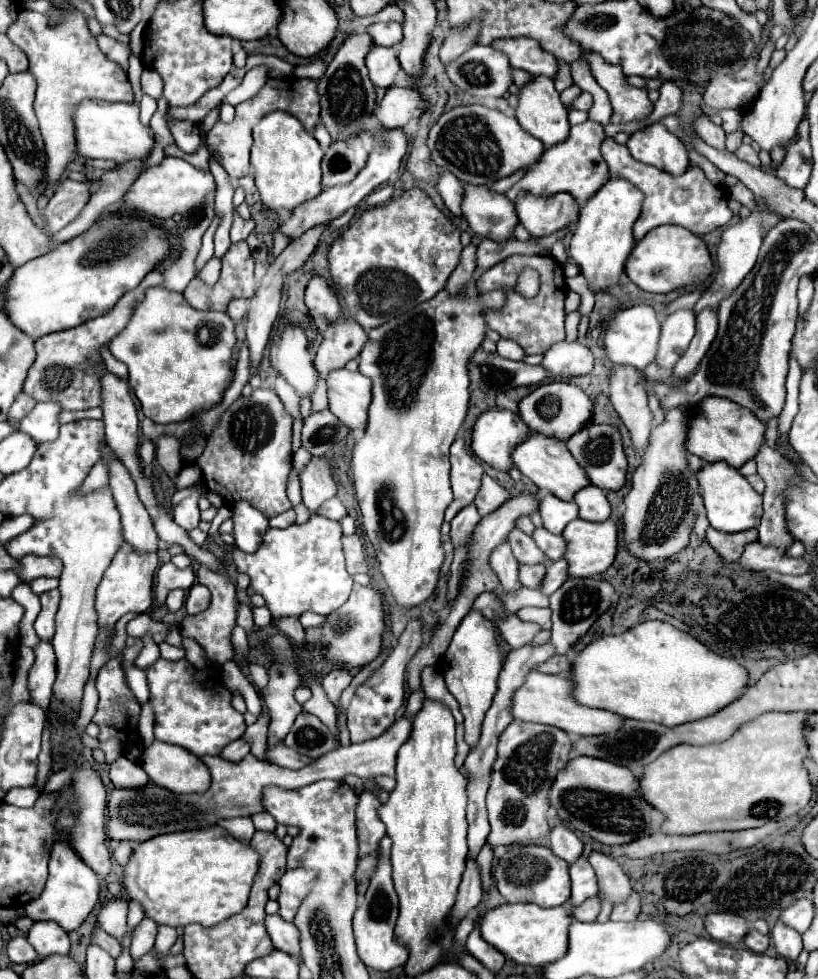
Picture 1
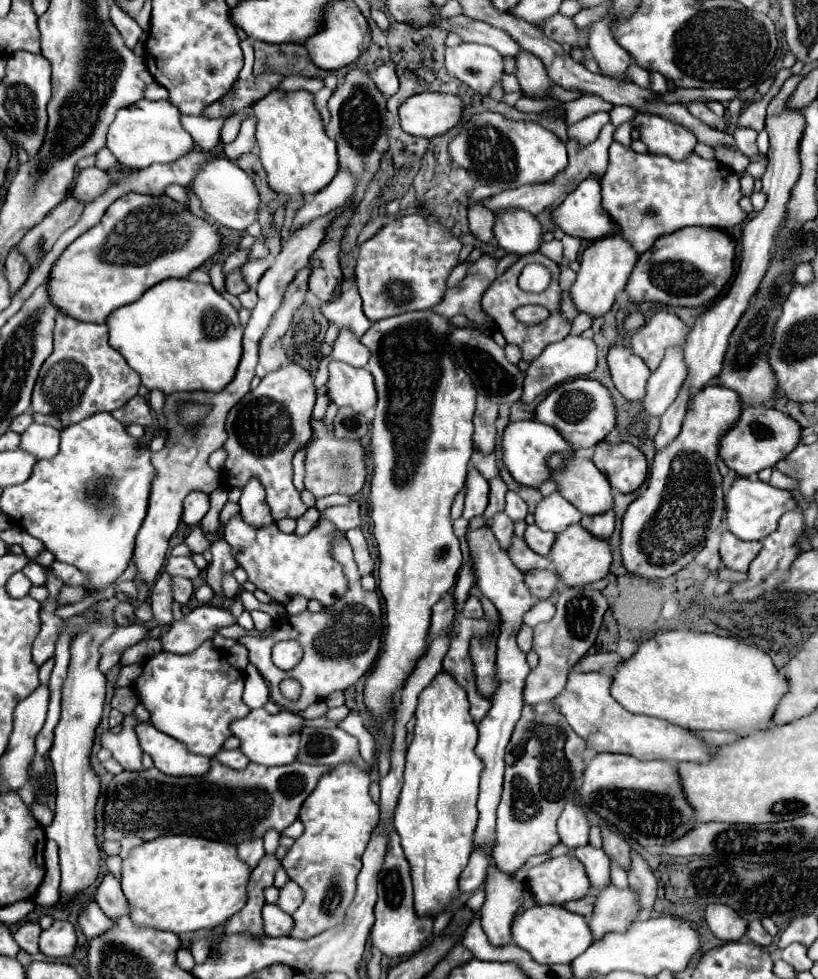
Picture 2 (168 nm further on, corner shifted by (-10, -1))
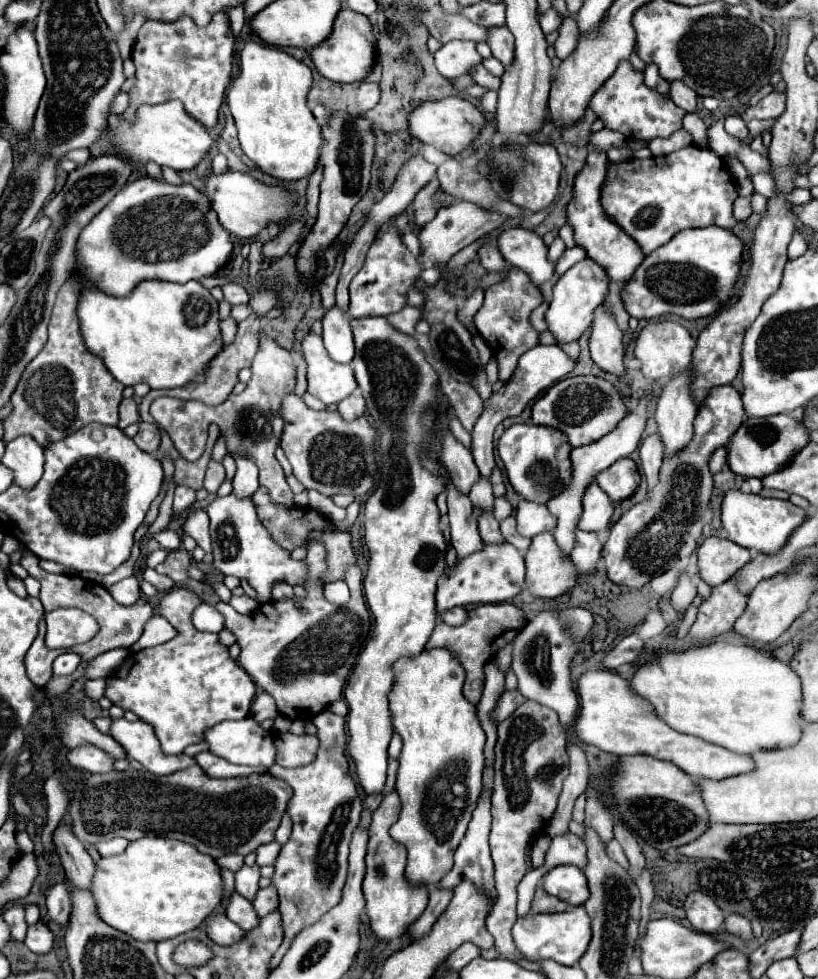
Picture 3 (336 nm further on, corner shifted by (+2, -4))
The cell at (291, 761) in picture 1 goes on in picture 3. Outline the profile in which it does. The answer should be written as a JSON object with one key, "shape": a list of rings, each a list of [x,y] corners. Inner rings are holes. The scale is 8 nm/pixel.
{"shape":[[[252,716],[244,720],[224,720],[208,730],[210,752],[232,764],[270,768],[276,762],[276,744],[272,732],[264,730]]]}

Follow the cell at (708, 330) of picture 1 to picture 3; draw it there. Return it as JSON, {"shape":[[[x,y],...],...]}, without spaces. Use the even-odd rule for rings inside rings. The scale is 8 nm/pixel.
{"shape":[[[658,434],[644,438],[644,442],[640,446],[640,460],[642,460],[644,474],[648,478],[648,488],[652,488],[652,484],[656,484],[656,474],[660,470],[662,456],[664,456],[664,442],[662,442],[662,438]]]}

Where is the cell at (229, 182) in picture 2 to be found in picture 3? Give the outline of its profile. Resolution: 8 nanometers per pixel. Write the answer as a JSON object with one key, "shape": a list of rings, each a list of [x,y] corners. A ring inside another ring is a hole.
{"shape":[[[226,170],[222,174],[210,172],[204,178],[204,186],[200,188],[200,192],[210,198],[212,210],[216,212],[220,224],[232,236],[238,236],[238,238],[254,238],[270,222],[280,222],[282,218],[288,218],[288,212],[294,202],[286,190],[278,186],[264,186],[262,182],[254,178],[242,172],[232,172],[232,170]]]}

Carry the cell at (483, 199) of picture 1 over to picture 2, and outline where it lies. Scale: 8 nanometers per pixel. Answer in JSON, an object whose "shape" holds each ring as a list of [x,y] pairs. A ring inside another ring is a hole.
{"shape":[[[522,209],[496,213],[494,235],[498,245],[514,255],[538,253],[542,245],[542,225],[534,215],[528,215]]]}

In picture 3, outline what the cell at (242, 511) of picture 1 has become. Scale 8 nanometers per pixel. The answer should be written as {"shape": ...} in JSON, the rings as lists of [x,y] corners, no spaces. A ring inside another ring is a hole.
{"shape":[[[238,458],[236,460],[236,474],[232,480],[232,492],[238,498],[250,498],[256,490],[258,490],[258,472],[256,466],[252,464],[252,460],[244,460]]]}

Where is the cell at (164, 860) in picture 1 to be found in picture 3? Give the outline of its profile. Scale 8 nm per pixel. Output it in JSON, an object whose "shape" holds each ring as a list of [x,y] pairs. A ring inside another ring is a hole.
{"shape":[[[140,838],[122,854],[96,864],[92,894],[102,920],[140,942],[160,942],[198,928],[222,902],[220,866],[190,844],[164,838]]]}

